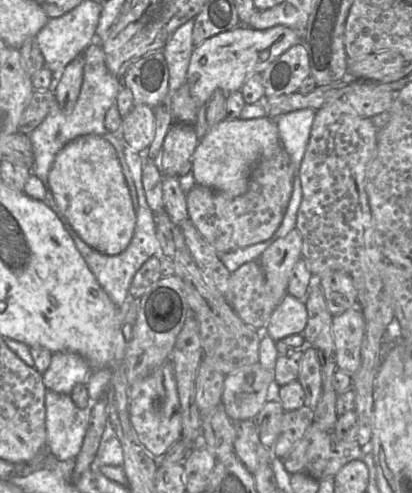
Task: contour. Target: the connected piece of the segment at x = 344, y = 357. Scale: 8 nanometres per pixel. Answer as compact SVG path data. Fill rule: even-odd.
M358 303L333 317L332 332L337 369L344 371L351 377L361 365L361 346L364 331L363 310Z

